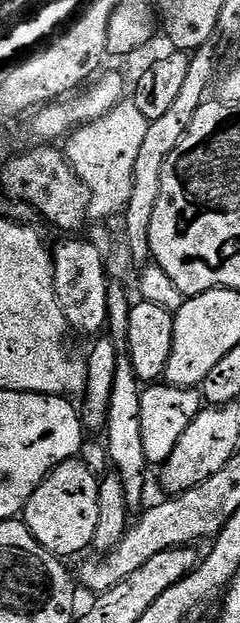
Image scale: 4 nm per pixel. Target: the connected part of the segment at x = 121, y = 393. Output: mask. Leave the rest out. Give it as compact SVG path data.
M122 354L118 357L115 372L115 384L112 386L111 404L108 406L107 420L104 427L106 434L106 452L114 463L113 471L122 483L127 505L134 506L142 500L146 492L146 455L144 442L140 442L140 398L142 388L138 375L132 370L129 355Z

